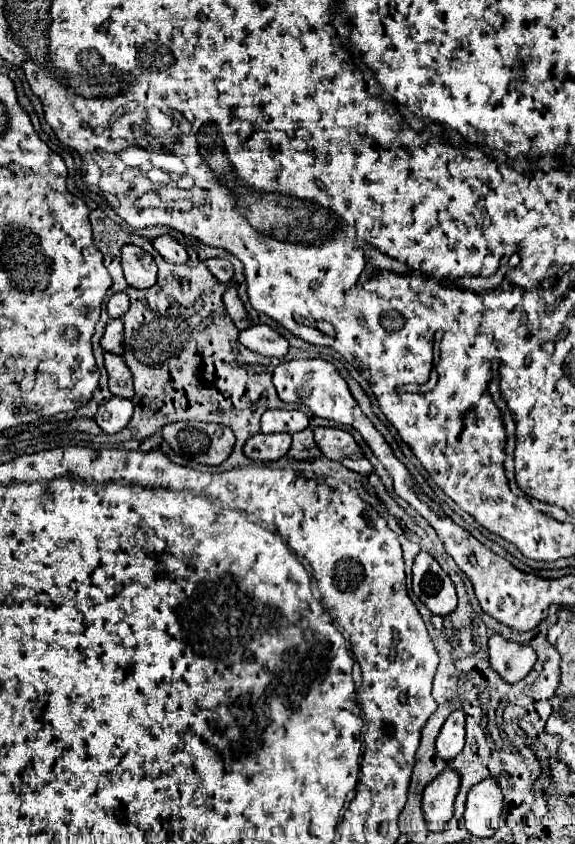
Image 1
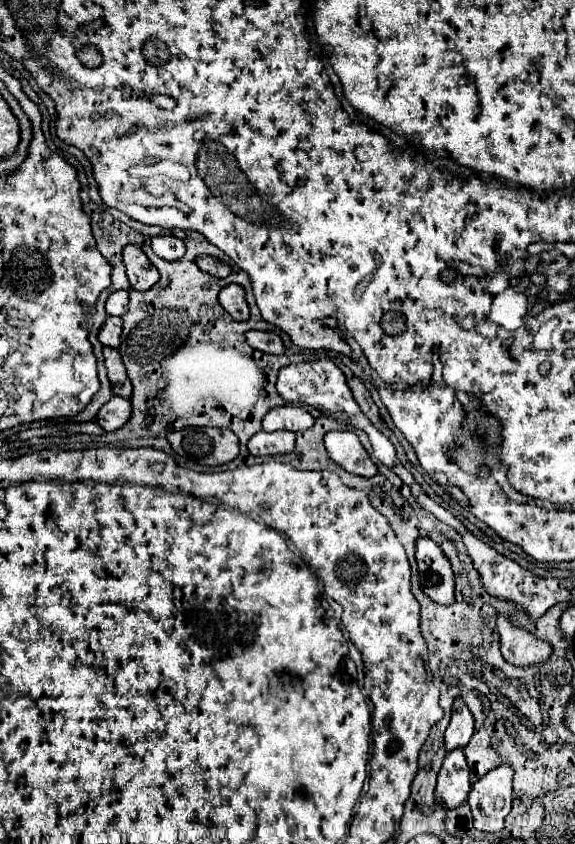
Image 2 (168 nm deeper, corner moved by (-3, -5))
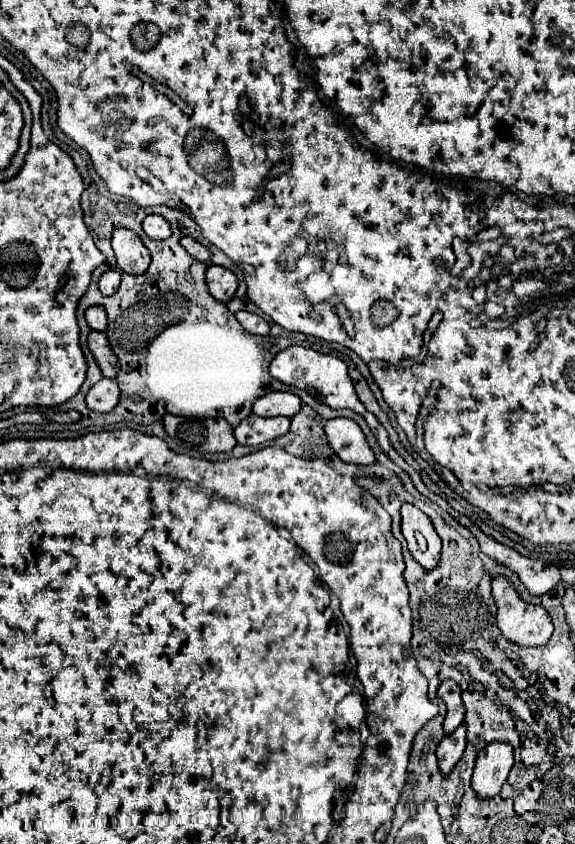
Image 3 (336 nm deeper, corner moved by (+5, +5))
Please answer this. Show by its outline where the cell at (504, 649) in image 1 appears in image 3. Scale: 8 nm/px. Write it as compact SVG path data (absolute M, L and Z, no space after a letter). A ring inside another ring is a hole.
M492 580L492 596L498 606L498 628L504 638L518 646L542 646L552 636L552 622L544 608L526 604L504 580Z

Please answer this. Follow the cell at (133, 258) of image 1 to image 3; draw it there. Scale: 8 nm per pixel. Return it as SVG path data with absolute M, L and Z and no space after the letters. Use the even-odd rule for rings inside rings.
M118 228L112 236L112 248L118 260L118 268L124 274L144 274L150 266L150 252L144 248L136 232Z

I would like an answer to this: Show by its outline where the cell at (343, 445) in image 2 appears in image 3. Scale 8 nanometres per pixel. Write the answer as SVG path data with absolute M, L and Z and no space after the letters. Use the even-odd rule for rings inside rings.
M332 418L326 420L324 432L332 450L338 454L342 462L348 464L374 464L374 454L354 420L348 418Z

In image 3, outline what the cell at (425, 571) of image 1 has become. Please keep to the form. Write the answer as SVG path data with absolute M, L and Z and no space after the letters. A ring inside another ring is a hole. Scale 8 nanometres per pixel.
M402 506L402 534L408 542L410 554L422 568L426 568L426 572L430 568L438 568L442 548L440 536L436 534L430 518L416 506Z

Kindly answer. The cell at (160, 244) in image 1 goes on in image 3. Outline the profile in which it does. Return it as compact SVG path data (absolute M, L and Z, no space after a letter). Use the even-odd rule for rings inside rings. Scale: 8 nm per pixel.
M146 216L144 222L144 232L148 234L148 238L154 238L154 240L166 240L172 236L172 230L170 230L170 224L162 218L162 216Z

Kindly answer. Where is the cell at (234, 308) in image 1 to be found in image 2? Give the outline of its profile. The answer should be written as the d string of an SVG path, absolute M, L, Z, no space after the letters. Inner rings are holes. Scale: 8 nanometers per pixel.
M228 284L220 290L218 296L220 304L224 306L226 312L232 314L234 320L248 320L248 304L246 304L246 296L244 296L244 288L238 284Z

